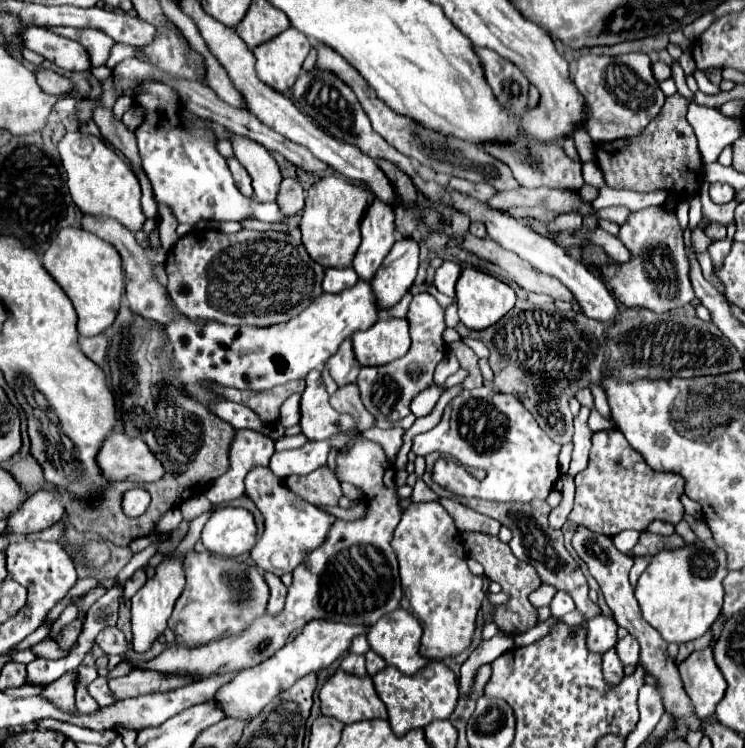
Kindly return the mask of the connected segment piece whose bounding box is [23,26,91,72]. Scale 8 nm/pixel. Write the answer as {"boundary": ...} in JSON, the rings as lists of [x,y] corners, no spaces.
{"boundary":[[[39,26],[23,32],[23,46],[69,72],[85,72],[91,68],[91,60],[79,42],[67,40]]]}

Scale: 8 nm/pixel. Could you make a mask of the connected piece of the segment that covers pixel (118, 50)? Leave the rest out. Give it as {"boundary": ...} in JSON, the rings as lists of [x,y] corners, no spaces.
{"boundary":[[[116,43],[111,50],[111,54],[105,66],[109,69],[113,69],[118,63],[122,62],[123,60],[136,57],[137,50],[138,48],[135,48],[134,46]]]}

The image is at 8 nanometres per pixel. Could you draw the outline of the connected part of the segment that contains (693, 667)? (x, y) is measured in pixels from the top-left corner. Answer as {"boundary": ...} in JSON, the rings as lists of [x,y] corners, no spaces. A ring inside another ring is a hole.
{"boundary":[[[705,648],[691,652],[679,664],[679,674],[697,716],[711,718],[715,714],[715,706],[721,702],[727,688],[725,678],[721,676],[713,660],[713,650]]]}

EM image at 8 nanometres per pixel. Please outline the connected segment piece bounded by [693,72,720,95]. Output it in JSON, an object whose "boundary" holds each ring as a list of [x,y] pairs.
{"boundary":[[[695,72],[693,76],[697,82],[700,91],[711,95],[717,94],[720,91],[720,88],[711,83],[704,72]]]}

